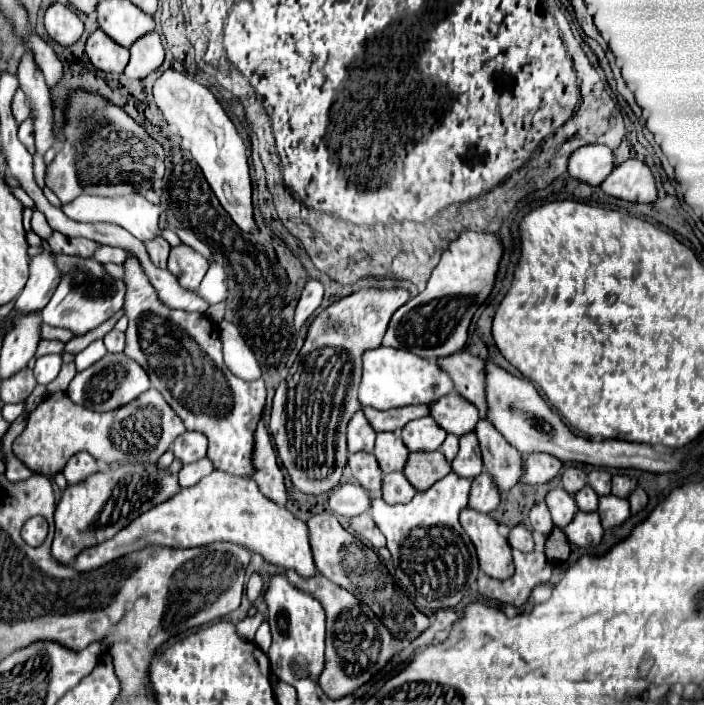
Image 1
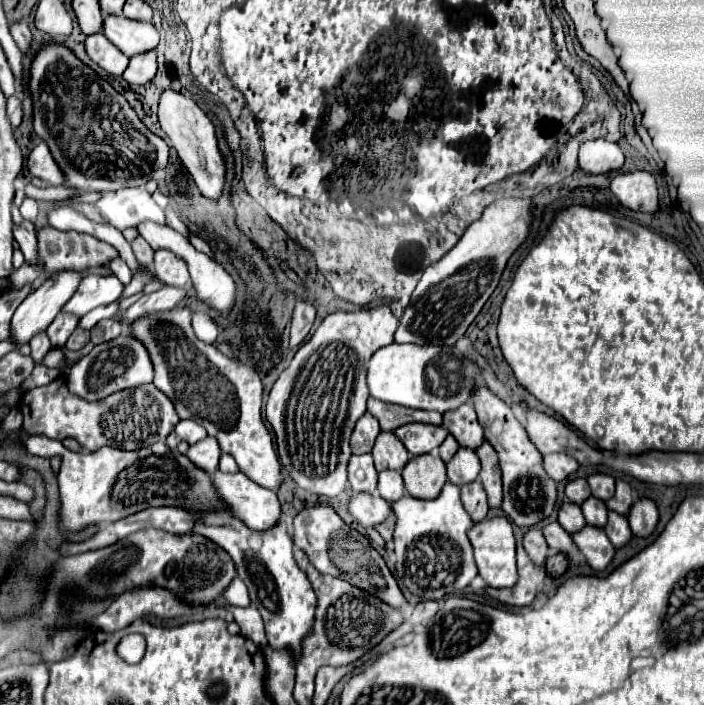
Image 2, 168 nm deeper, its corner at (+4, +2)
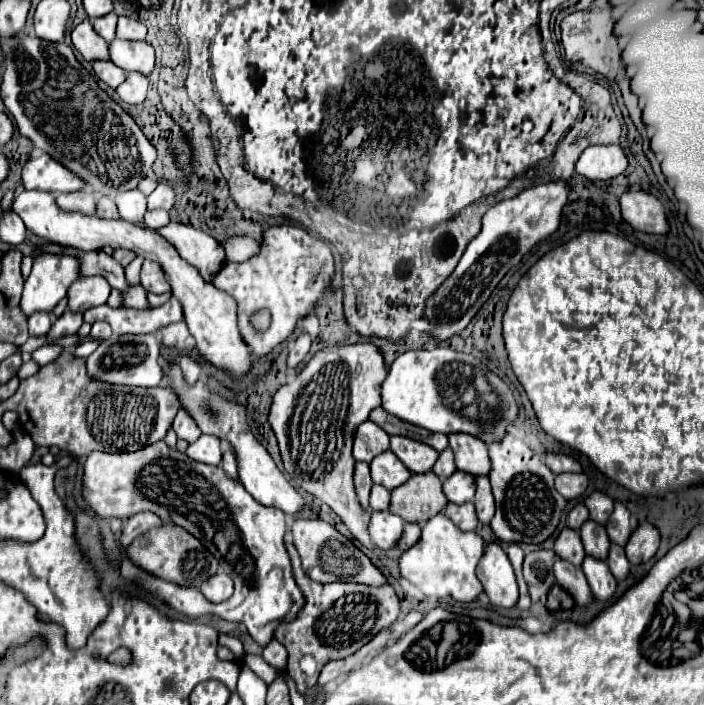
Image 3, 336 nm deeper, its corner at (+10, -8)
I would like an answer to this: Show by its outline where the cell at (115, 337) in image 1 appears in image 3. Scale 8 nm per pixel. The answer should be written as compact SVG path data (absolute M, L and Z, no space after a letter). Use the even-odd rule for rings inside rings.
M95 322L91 326L91 338L93 340L99 340L99 342L111 338L111 326L107 322Z

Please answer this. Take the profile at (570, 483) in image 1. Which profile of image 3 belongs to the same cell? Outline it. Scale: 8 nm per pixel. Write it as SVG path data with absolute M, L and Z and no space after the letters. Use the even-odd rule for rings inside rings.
M579 502L579 504L575 504L575 506L571 508L571 512L567 514L567 526L577 530L587 518L589 518L589 510L587 510L587 506L585 506L583 502Z

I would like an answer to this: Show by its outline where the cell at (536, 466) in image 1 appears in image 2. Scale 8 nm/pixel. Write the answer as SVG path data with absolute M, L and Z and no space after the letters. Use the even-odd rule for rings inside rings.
M547 454L547 456L543 458L543 466L545 466L547 474L549 474L553 480L557 480L557 482L569 478L569 476L571 476L573 472L577 472L577 468L579 468L577 460L571 458L571 456L567 456L567 454Z

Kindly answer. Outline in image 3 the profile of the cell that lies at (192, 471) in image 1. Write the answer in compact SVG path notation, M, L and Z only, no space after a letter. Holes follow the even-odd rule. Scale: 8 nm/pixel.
M201 436L197 442L189 444L185 454L195 460L195 462L203 462L209 466L219 466L221 464L221 448L219 448L219 438L213 436Z

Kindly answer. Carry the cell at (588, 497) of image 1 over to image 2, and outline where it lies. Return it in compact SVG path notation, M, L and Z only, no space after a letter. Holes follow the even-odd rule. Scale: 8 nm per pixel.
M587 498L583 504L581 504L581 510L583 510L583 516L587 520L589 526L595 526L595 528L605 528L607 524L607 506L605 502L597 500L597 498Z

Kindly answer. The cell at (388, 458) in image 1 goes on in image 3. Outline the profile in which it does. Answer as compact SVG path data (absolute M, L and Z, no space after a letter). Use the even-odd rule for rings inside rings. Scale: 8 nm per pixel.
M391 450L379 454L371 462L371 478L373 478L373 482L385 486L387 490L393 490L393 488L401 486L403 482L407 482L409 476L411 476L411 472L403 466L403 462Z

